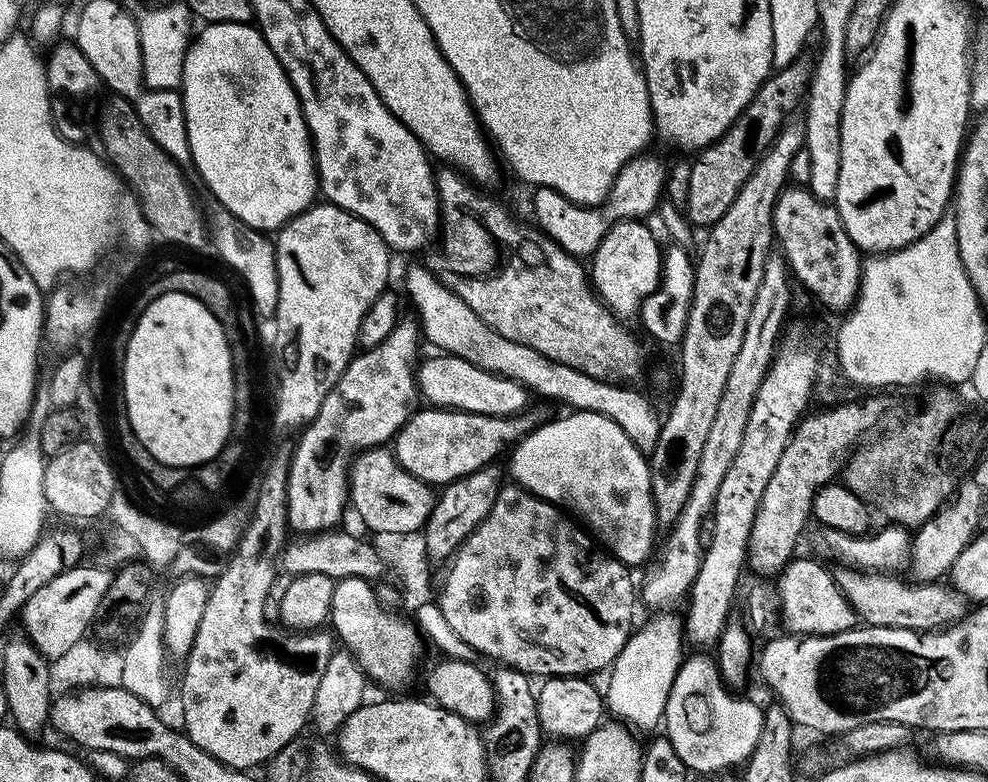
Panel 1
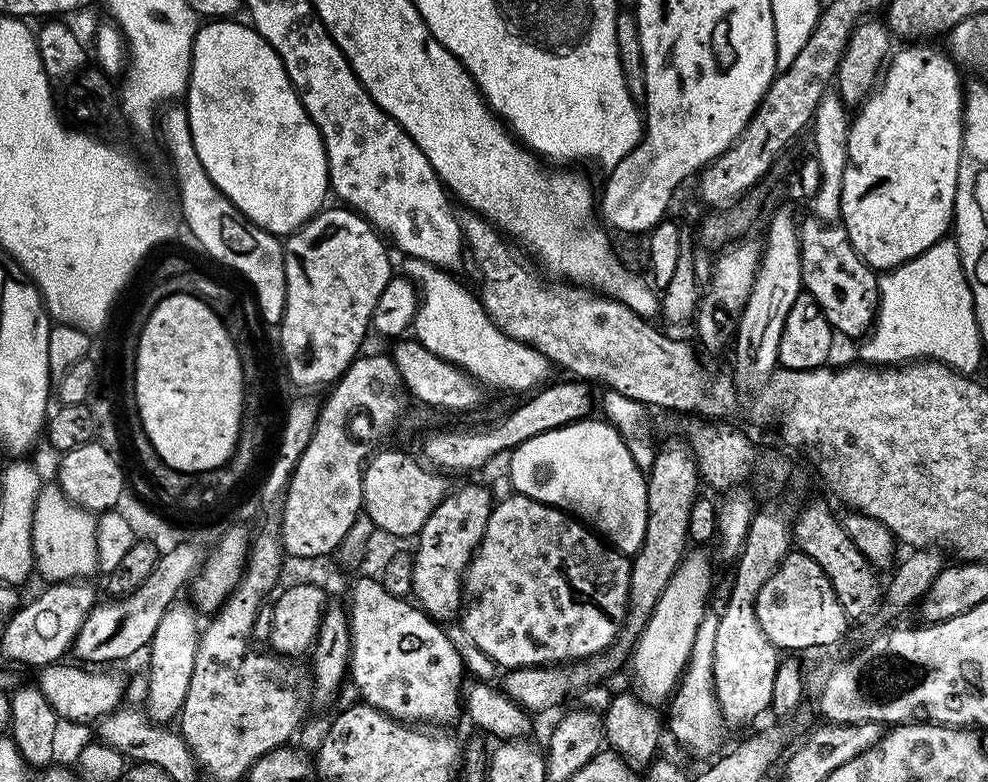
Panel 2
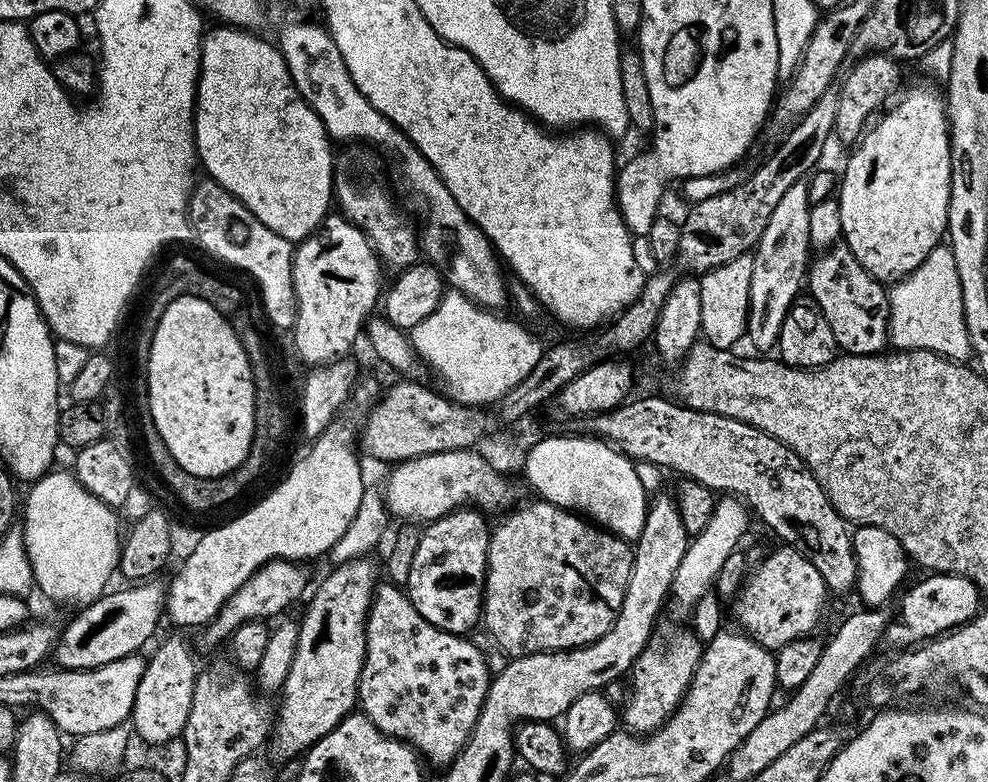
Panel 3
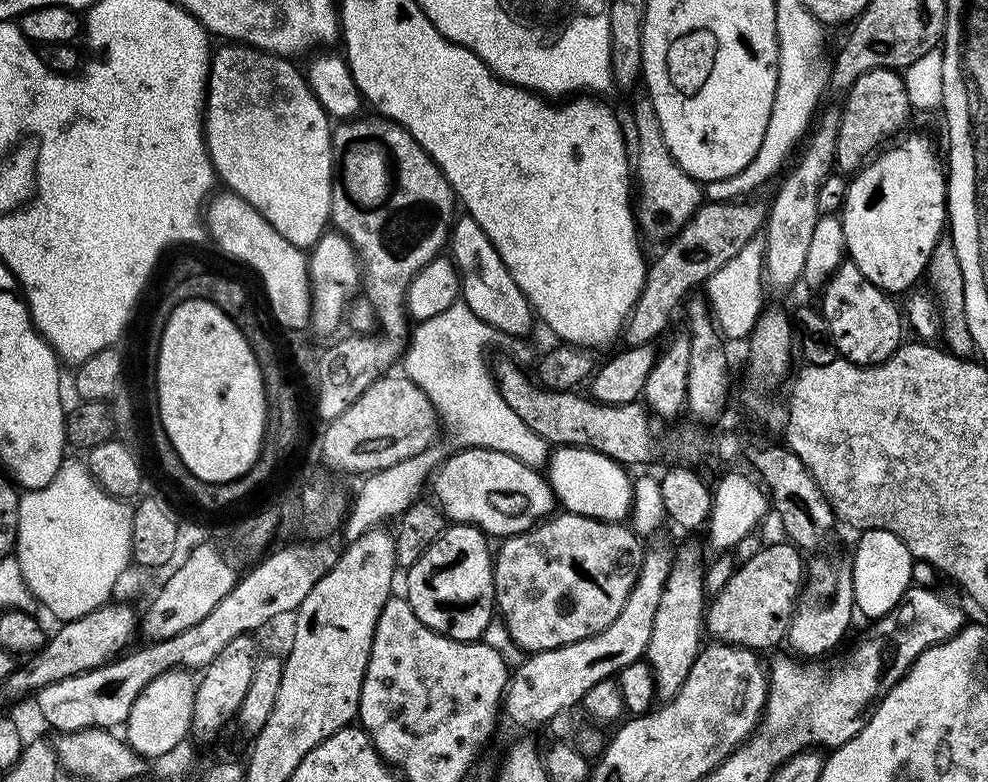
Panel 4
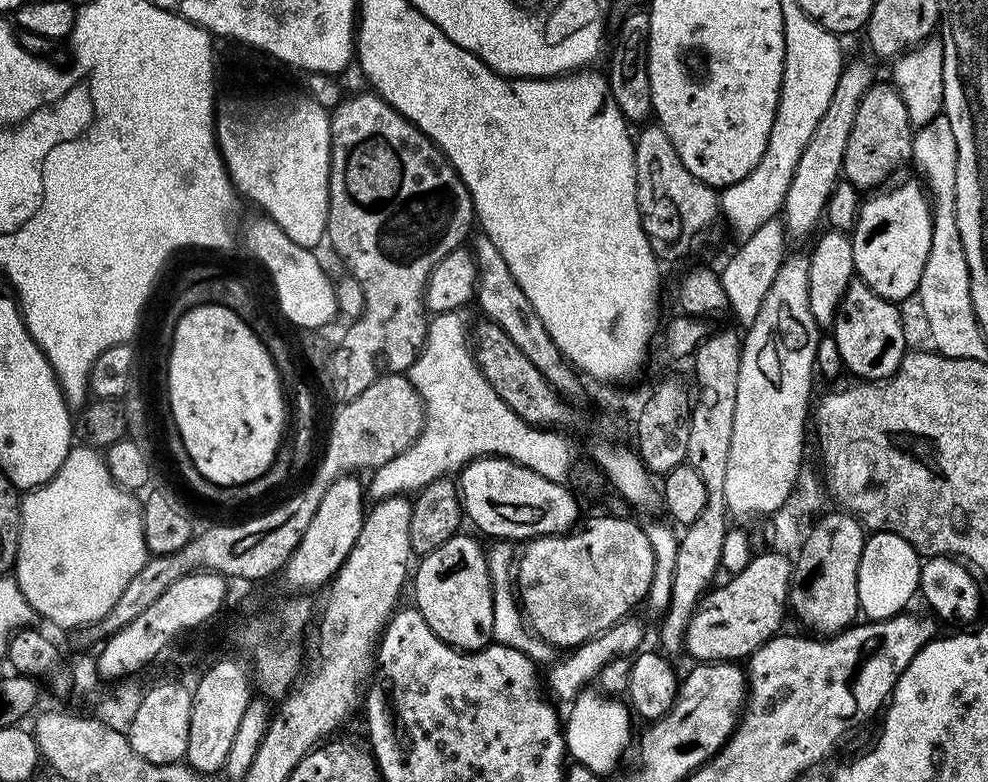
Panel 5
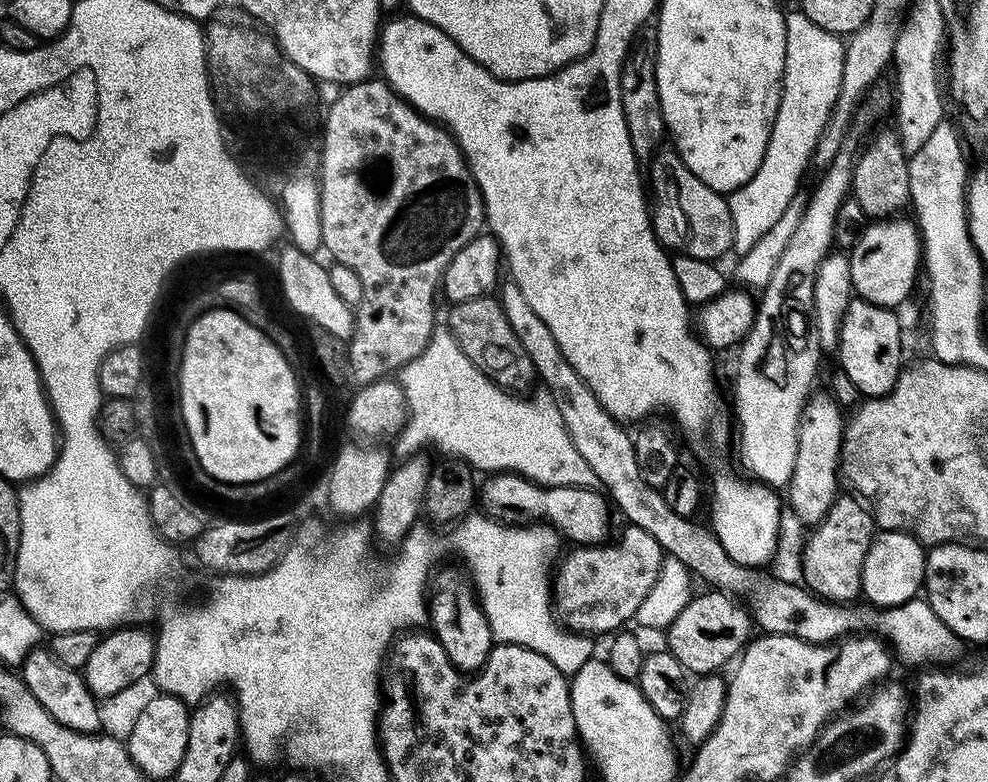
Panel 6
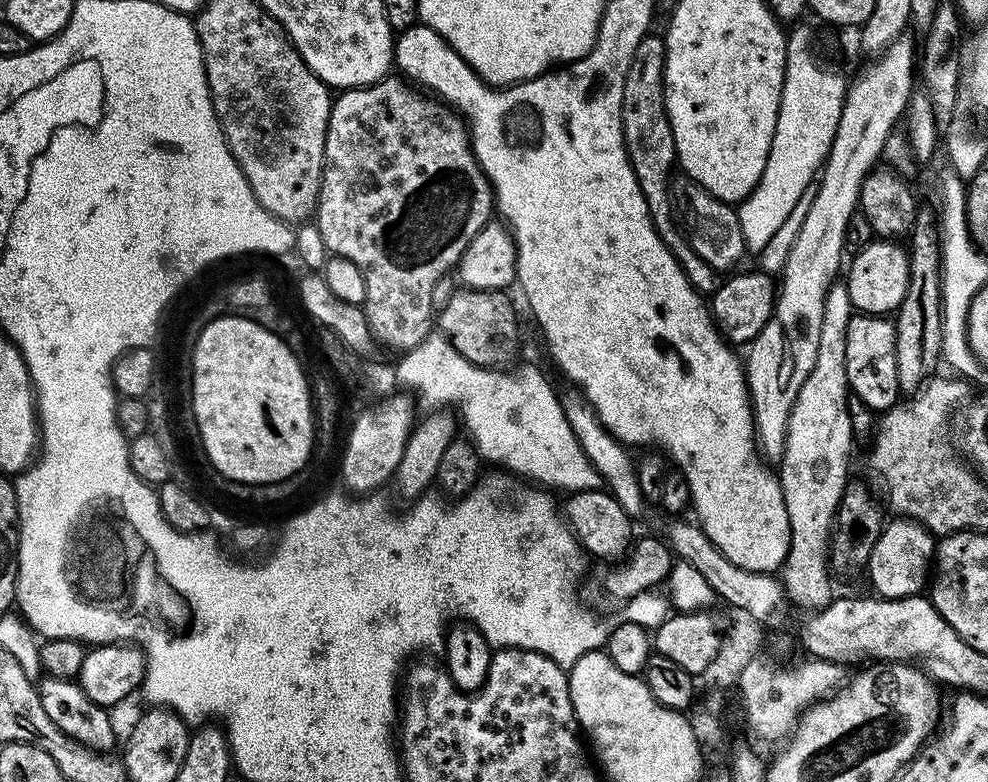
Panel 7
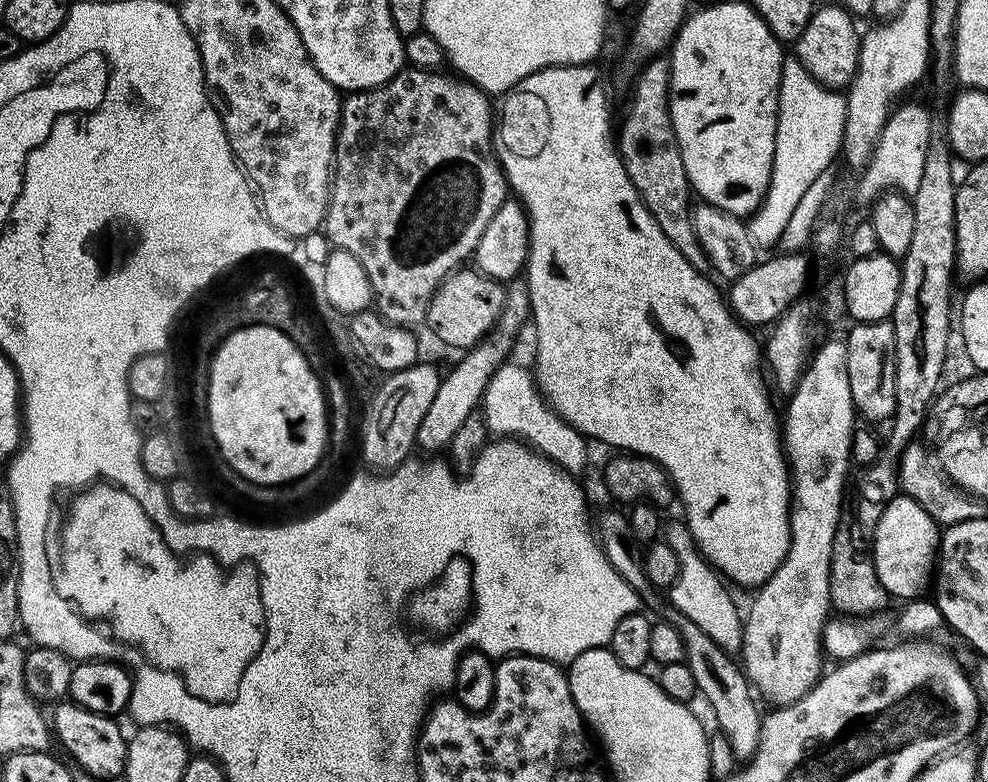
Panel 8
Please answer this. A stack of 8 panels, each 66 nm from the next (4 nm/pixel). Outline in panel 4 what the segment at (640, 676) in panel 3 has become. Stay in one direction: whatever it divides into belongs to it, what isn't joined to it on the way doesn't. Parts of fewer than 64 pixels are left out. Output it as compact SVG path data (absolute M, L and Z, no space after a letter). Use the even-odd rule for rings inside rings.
M690 542L679 551L676 550L670 577L658 602L657 613L654 614L653 629L644 658L652 667L656 696L659 701L667 702L676 696L682 682L686 680L690 668L697 660L704 638L703 618L706 614L706 595L704 586L704 562L702 550L698 543Z

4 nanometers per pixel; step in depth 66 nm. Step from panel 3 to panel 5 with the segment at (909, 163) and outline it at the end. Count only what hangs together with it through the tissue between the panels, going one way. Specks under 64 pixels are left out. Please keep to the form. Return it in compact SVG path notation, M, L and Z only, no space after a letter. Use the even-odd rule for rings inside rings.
M908 180L897 188L892 187L869 195L872 197L861 203L850 235L856 276L866 282L874 294L901 302L912 300L922 282L923 266L930 254L932 206L923 183Z

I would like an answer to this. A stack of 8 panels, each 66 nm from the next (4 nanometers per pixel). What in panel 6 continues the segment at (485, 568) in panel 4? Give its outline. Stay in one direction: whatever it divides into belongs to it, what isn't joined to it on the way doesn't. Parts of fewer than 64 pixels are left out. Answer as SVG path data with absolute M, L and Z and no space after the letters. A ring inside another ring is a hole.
M437 567L430 584L430 595L426 600L428 620L432 628L431 635L446 650L452 665L462 674L475 674L486 662L490 650L494 647L490 622L470 591L469 581L463 567Z

